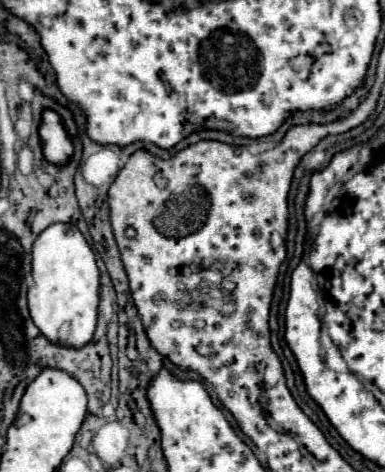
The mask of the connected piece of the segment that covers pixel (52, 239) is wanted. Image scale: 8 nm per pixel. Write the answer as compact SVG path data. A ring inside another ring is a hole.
M54 223L34 241L34 285L28 289L28 309L34 325L54 345L82 349L90 343L98 323L100 273L94 253L72 223Z

